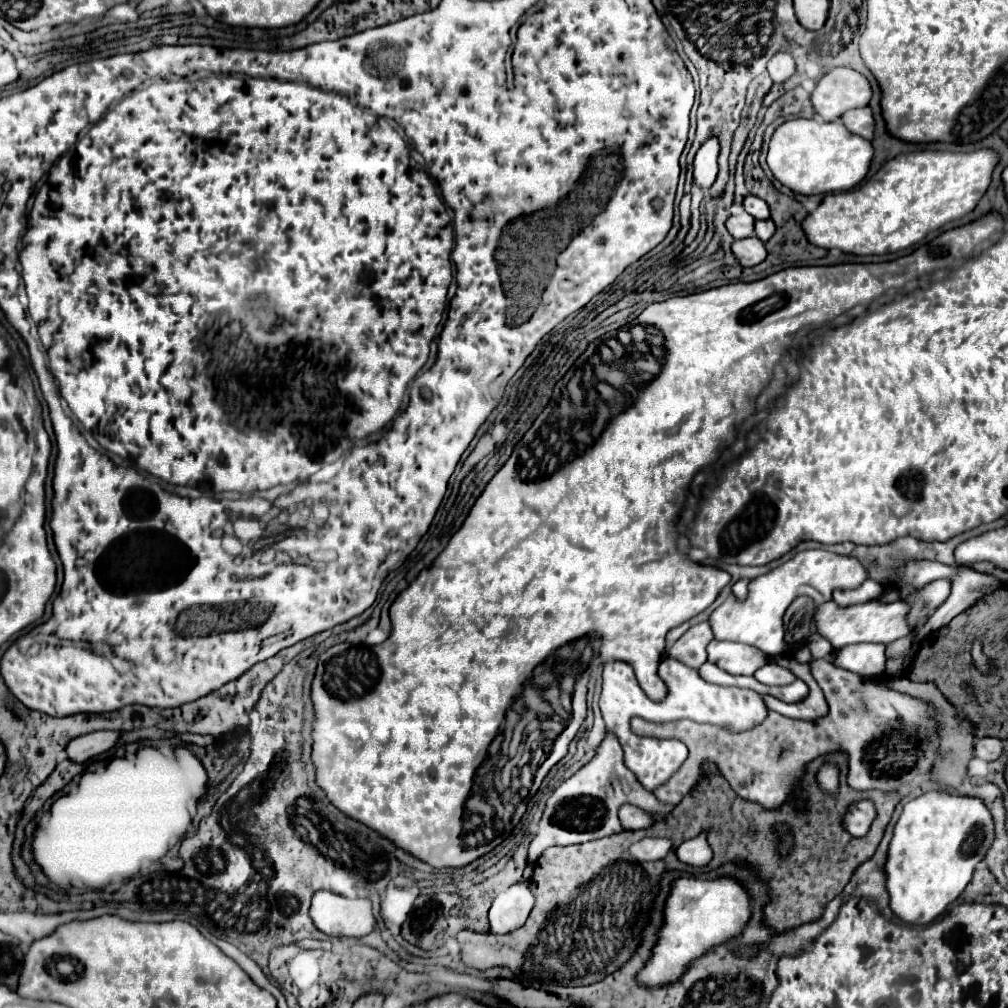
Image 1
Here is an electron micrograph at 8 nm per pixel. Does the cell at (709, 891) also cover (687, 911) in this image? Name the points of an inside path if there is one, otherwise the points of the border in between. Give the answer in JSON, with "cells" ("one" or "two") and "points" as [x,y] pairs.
{"cells":"one","points":[[708,896]]}

